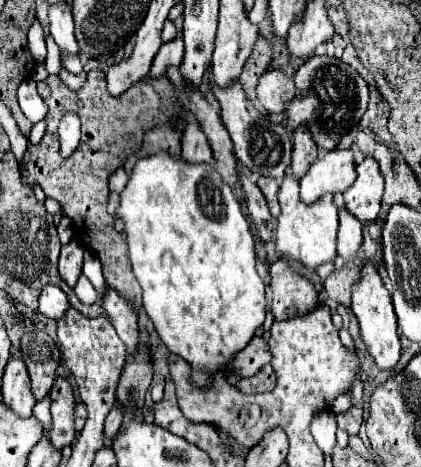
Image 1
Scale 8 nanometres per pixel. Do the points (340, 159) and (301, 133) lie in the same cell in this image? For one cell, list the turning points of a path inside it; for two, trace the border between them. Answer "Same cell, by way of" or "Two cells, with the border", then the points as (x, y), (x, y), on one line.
Two cells, with the border (299, 181), (306, 175), (306, 172), (308, 172), (310, 166), (317, 160), (319, 153)

